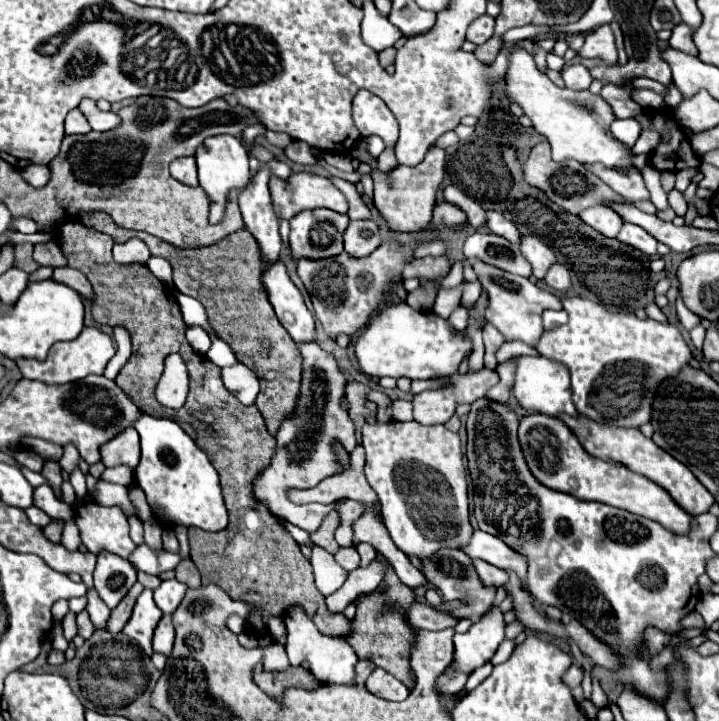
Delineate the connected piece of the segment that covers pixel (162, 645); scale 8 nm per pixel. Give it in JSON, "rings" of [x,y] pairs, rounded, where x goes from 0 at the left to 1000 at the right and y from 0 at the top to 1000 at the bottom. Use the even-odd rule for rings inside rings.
{"rings":[[[227,852],[227,857],[221,860],[221,868],[216,868],[213,902],[235,910],[238,899],[241,899],[241,888],[243,888],[243,874],[241,874],[241,865],[238,865],[238,854]]]}

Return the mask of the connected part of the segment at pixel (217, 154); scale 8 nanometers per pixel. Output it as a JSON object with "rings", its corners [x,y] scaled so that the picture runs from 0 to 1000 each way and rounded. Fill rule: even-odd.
{"rings":[[[307,186],[307,189],[285,191],[285,197],[274,205],[271,219],[274,219],[274,236],[277,236],[277,258],[293,275],[291,308],[293,311],[305,311],[310,305],[310,300],[313,300],[313,283],[318,277],[321,264],[335,266],[349,250],[344,208],[335,202],[332,191],[318,189],[318,186]]]}

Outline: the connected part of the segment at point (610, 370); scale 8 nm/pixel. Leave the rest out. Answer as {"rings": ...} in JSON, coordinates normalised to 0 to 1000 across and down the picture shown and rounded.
{"rings":[[[780,411],[780,419],[783,427],[791,433],[791,447],[758,458],[747,477],[747,488],[764,499],[789,508],[794,521],[797,560],[803,571],[833,588],[850,588],[858,594],[889,594],[905,585],[905,558],[911,555],[917,535],[939,516],[958,508],[958,502],[964,499],[964,488],[950,472],[944,455],[933,447],[889,441],[878,433],[850,433],[844,424],[828,416],[814,416],[803,411]]]}

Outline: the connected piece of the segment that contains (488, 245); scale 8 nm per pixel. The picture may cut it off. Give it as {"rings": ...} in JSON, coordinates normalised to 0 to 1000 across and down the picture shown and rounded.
{"rings":[[[659,322],[654,325],[644,340],[644,351],[650,358],[663,358],[675,366],[686,366],[705,377],[736,386],[739,369],[722,350],[722,341],[705,336],[702,330],[683,322]]]}

